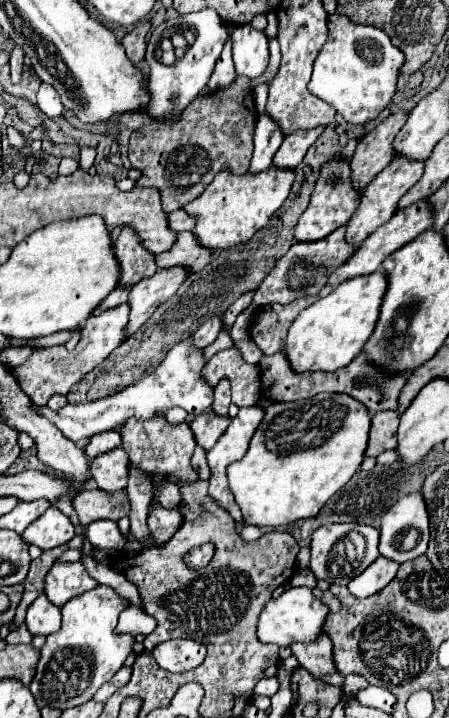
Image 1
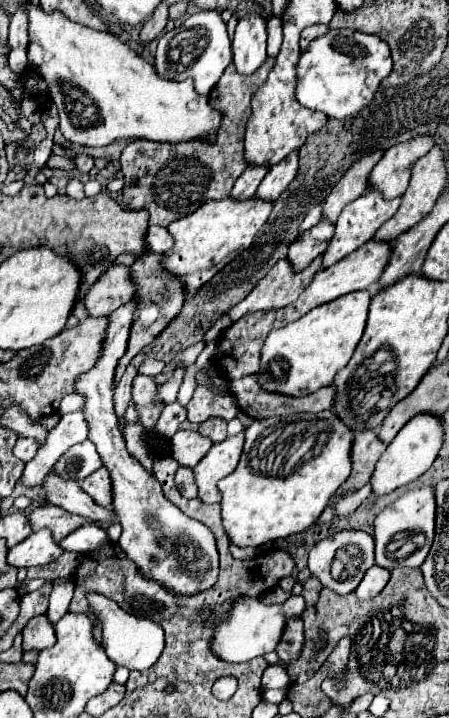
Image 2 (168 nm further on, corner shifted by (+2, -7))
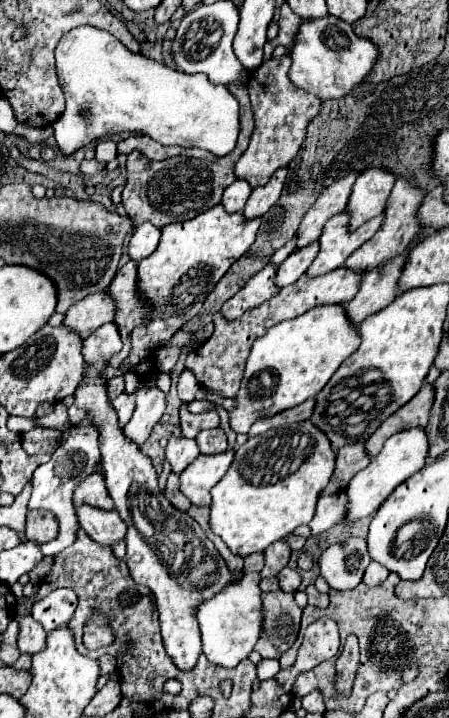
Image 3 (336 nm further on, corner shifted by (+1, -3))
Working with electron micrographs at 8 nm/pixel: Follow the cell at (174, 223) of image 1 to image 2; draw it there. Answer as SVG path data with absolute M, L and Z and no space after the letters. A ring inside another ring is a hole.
M150 225L146 231L146 253L166 253L170 251L174 245L174 239L170 237L170 233L164 227L158 225Z

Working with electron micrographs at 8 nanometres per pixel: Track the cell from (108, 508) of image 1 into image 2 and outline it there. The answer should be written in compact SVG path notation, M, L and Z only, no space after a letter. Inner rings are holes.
M40 505L40 507L36 507L34 511L28 513L28 521L32 525L32 531L48 527L52 531L54 541L64 539L68 533L72 533L80 525L92 523L92 521L88 521L84 517L78 517L78 515L72 515L72 513L68 513L68 511L64 511L64 509L56 507L56 505Z

